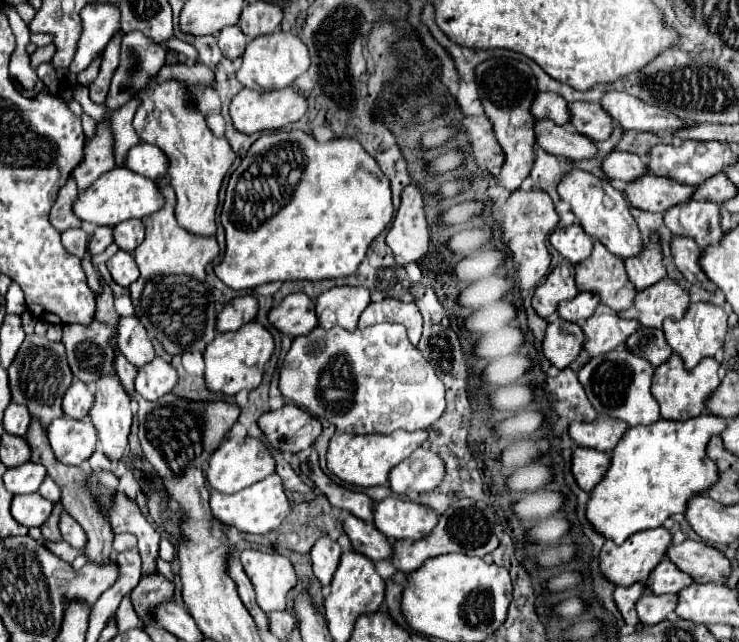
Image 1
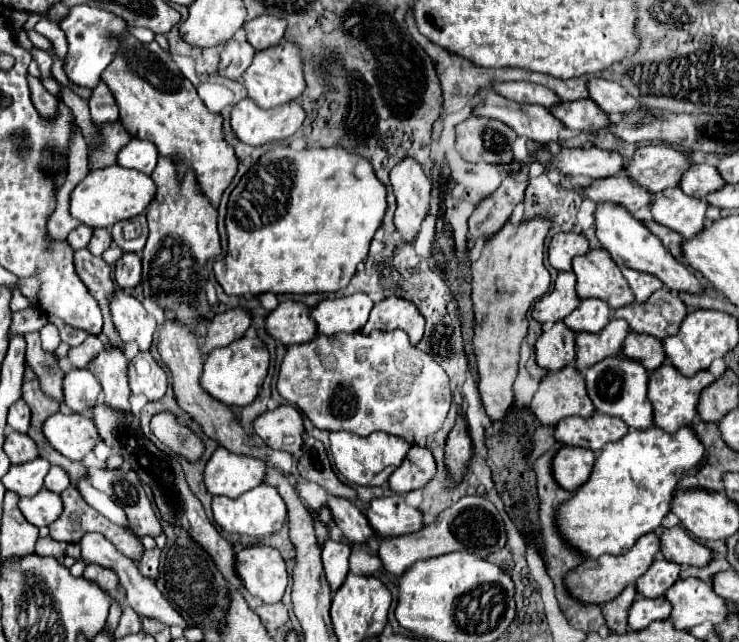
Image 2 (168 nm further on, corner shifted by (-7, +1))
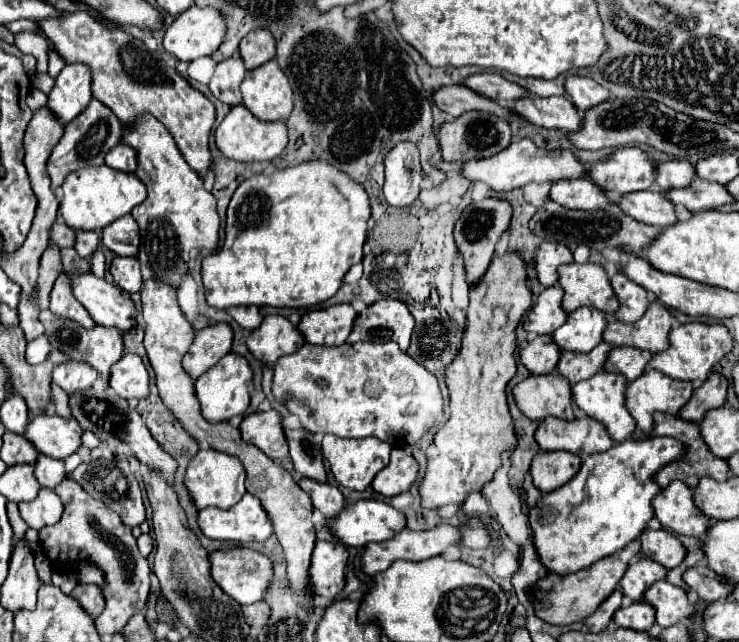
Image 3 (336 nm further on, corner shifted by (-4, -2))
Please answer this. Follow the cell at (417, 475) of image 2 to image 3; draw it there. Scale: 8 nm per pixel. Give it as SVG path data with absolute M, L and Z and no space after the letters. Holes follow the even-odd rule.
M393 449L391 463L379 471L373 479L373 489L385 497L395 497L401 491L407 491L419 477L419 463L413 455L403 453L401 449Z

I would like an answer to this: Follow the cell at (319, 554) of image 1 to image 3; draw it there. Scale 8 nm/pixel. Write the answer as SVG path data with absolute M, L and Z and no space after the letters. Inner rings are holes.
M317 541L313 559L311 559L311 581L315 587L311 587L313 595L321 595L329 601L337 599L345 587L345 565L347 565L349 553L343 543L331 543L331 541Z

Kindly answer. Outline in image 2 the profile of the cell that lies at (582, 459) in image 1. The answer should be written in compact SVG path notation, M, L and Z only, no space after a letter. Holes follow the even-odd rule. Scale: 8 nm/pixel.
M562 446L556 456L552 458L552 474L558 486L562 486L568 492L574 492L574 488L582 486L594 466L596 454L578 448L578 446Z

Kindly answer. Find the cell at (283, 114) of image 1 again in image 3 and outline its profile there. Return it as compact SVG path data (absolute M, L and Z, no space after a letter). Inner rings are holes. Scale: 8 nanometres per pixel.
M243 103L231 107L227 117L221 121L221 125L215 131L215 143L223 151L225 157L235 159L235 161L273 161L281 151L287 147L289 141L289 129L283 121L271 121L265 123L251 115Z

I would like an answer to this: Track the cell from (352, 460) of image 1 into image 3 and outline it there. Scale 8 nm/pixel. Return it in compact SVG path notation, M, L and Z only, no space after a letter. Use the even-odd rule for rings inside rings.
M325 435L323 443L321 443L323 455L331 465L331 473L335 477L335 481L347 489L353 491L363 491L371 485L371 481L375 479L375 475L387 467L389 463L389 455L391 455L391 445L375 439L375 437L367 437L367 439L343 439L337 435Z

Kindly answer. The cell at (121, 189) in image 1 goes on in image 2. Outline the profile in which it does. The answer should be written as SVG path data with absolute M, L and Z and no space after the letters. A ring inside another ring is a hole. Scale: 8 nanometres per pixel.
M118 164L90 170L88 176L74 188L70 196L70 214L90 228L112 228L116 222L142 214L156 194L156 184L150 176L126 170Z

